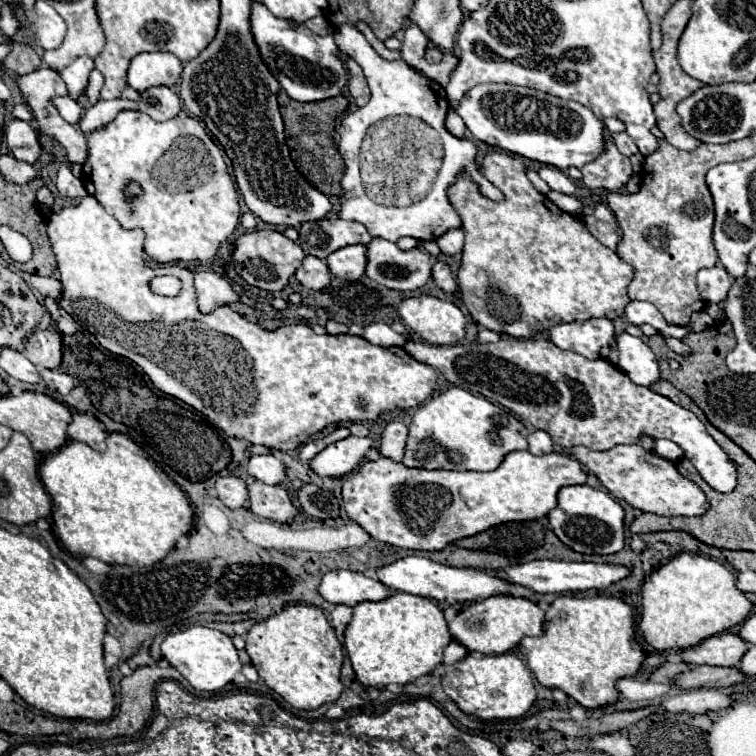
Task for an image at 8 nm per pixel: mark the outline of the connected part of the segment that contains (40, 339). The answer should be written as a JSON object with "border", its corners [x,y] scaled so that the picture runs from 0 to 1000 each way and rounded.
{"border":[[[63,393],[63,396],[58,396],[58,406],[69,419],[69,430],[58,438],[45,438],[37,446],[29,470],[50,485],[74,488],[82,478],[82,440],[77,438],[77,425],[79,425],[77,409],[79,409],[79,403],[74,401],[74,396]]]}

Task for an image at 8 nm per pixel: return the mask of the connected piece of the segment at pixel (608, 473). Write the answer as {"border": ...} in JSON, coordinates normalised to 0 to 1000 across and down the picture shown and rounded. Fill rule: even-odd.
{"border":[[[815,589],[802,597],[783,597],[778,591],[757,591],[754,597],[780,626],[786,626],[796,642],[817,660],[828,663],[839,673],[889,684],[889,681],[931,681],[937,673],[934,655],[913,634],[902,631],[892,612],[852,597],[847,589]]]}

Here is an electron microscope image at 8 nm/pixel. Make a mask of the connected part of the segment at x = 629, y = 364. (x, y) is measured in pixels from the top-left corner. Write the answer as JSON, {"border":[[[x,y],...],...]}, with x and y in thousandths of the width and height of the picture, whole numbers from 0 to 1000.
{"border":[[[820,440],[815,446],[815,456],[820,467],[817,488],[825,491],[833,499],[833,504],[849,512],[860,512],[873,504],[873,488],[870,488],[868,470],[847,446]]]}

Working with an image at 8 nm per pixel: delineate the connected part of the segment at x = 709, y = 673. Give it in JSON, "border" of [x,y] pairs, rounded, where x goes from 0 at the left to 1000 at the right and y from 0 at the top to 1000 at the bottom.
{"border":[[[923,880],[894,896],[894,909],[923,911],[923,909],[963,909],[984,901],[984,890],[974,882],[939,882]]]}

